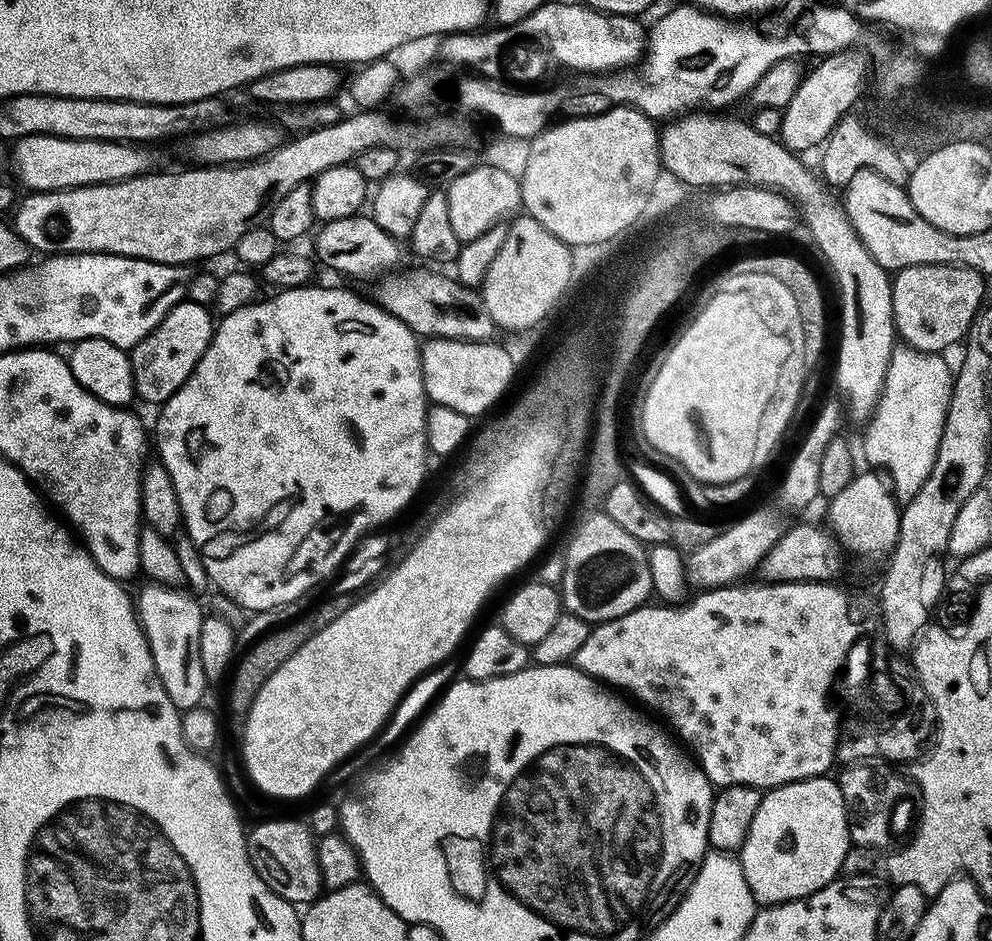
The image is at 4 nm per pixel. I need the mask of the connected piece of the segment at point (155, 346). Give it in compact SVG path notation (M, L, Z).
M190 299L176 304L148 336L130 349L136 396L148 404L162 406L190 378L194 366L206 354L214 331L213 313L205 305Z

